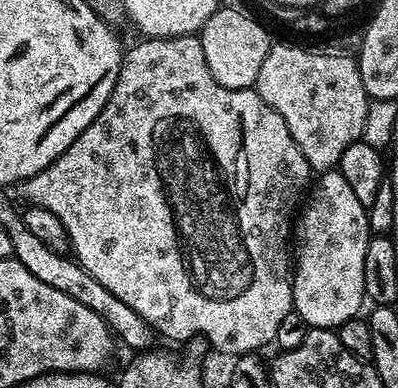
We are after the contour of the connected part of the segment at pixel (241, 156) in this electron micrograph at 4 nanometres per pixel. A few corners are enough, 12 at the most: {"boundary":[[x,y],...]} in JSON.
{"boundary":[[201,36],[16,192],[174,341],[254,355],[311,181]]}

